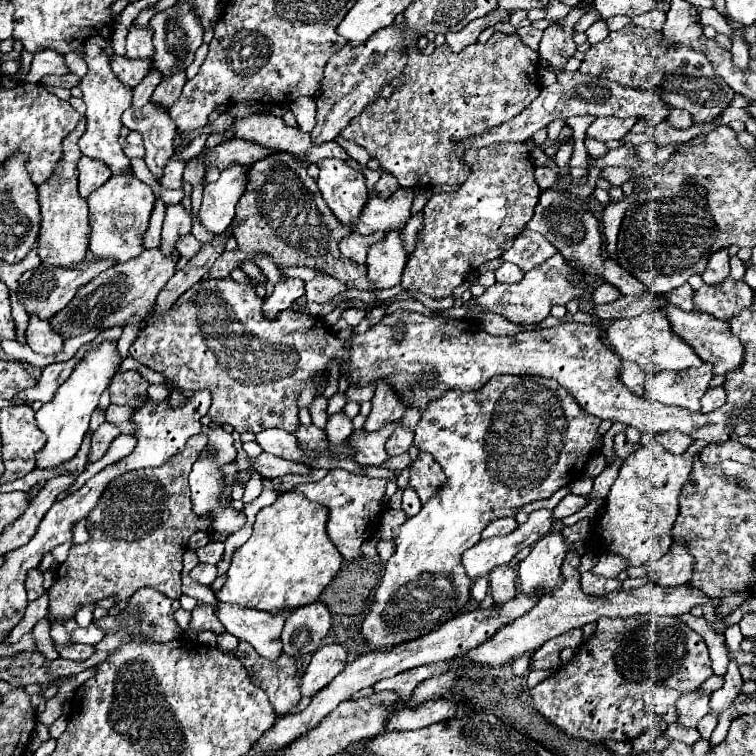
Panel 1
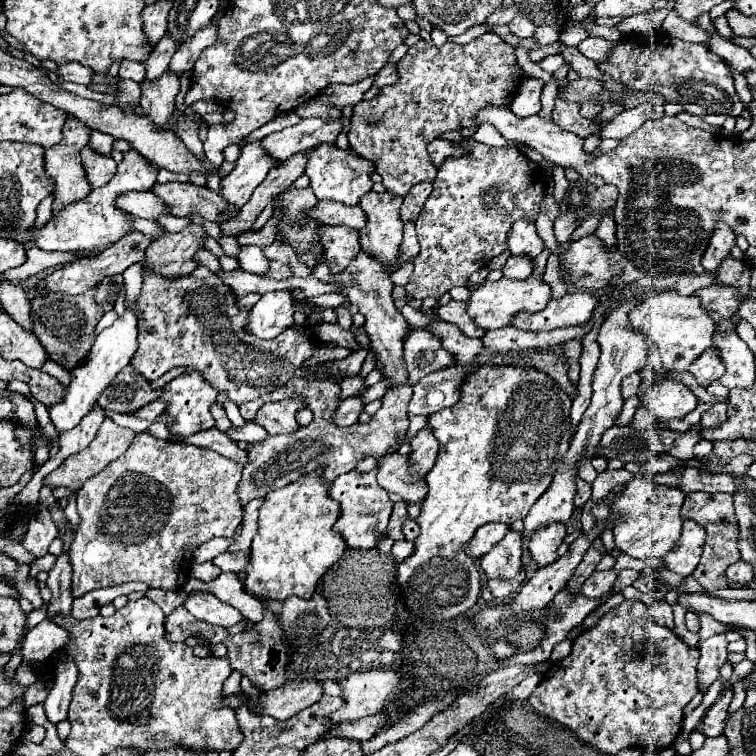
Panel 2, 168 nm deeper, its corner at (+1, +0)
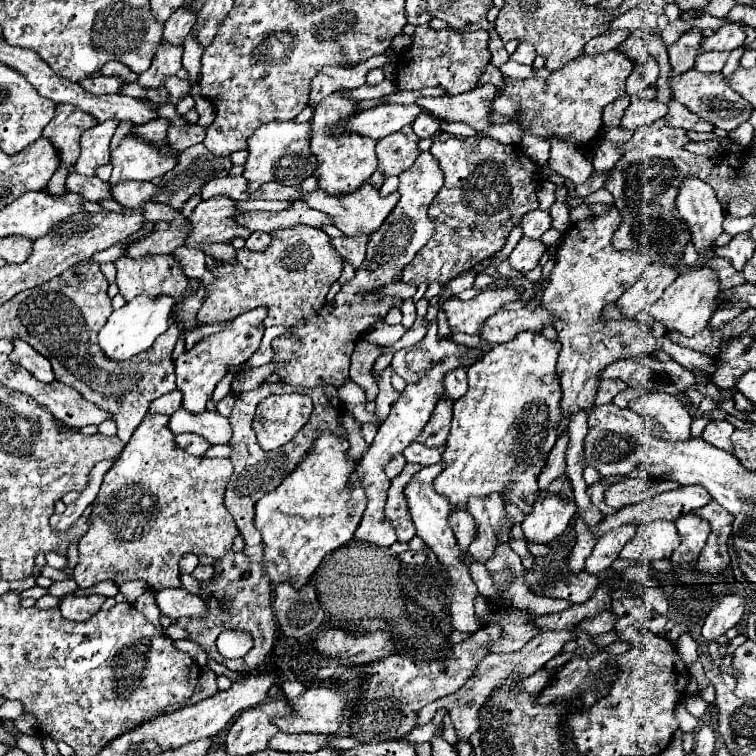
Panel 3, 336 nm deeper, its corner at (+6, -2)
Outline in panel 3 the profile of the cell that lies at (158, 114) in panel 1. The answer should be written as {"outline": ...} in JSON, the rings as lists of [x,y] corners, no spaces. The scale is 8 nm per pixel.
{"outline":[[[161,42],[159,48],[155,50],[149,70],[143,72],[137,82],[143,88],[159,88],[167,76],[173,76],[181,68],[181,54],[183,54],[183,44],[165,46],[165,42]]]}

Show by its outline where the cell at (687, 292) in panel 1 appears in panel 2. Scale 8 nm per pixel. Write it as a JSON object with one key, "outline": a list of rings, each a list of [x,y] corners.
{"outline":[[[710,286],[710,288],[702,288],[698,292],[694,292],[694,296],[700,298],[702,308],[718,312],[722,318],[732,318],[732,314],[738,310],[738,298],[740,294],[726,286]]]}

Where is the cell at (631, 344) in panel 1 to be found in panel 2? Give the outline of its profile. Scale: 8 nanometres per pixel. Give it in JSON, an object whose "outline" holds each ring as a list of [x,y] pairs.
{"outline":[[[660,292],[656,296],[646,298],[628,312],[628,328],[640,330],[646,338],[654,342],[666,370],[686,372],[698,360],[698,356],[712,346],[714,320],[706,314],[696,296],[678,296],[676,292]]]}

